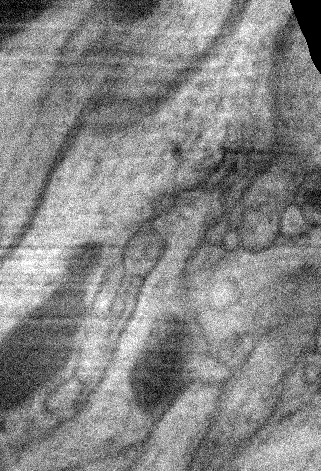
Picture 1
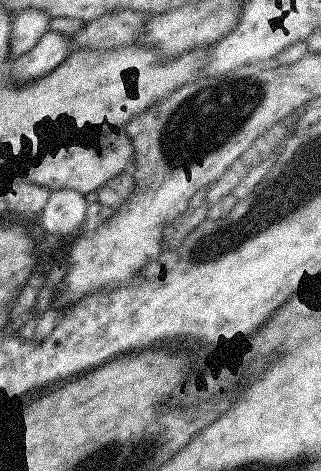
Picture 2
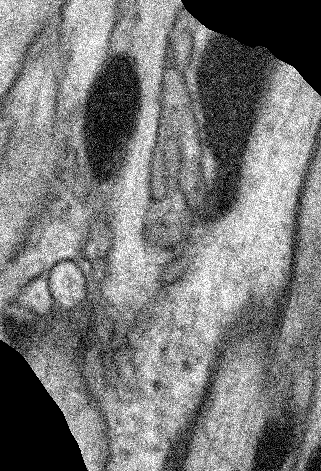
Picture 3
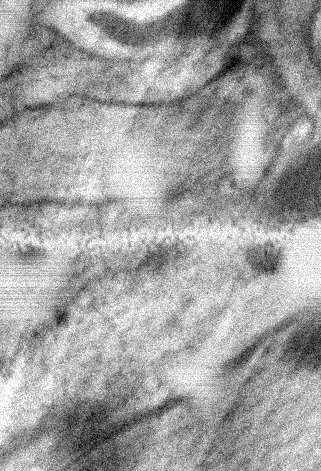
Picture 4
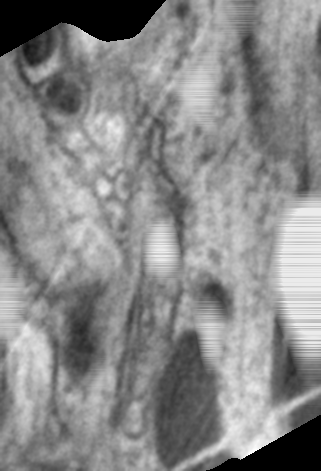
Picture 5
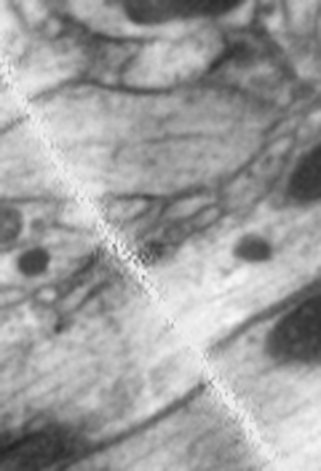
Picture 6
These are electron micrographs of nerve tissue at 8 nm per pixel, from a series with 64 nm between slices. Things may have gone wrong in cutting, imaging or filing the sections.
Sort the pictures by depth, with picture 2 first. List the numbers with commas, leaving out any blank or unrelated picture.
2, 3, 1, 5, 4, 6

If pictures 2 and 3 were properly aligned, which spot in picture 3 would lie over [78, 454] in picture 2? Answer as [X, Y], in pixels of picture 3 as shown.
[250, 453]

